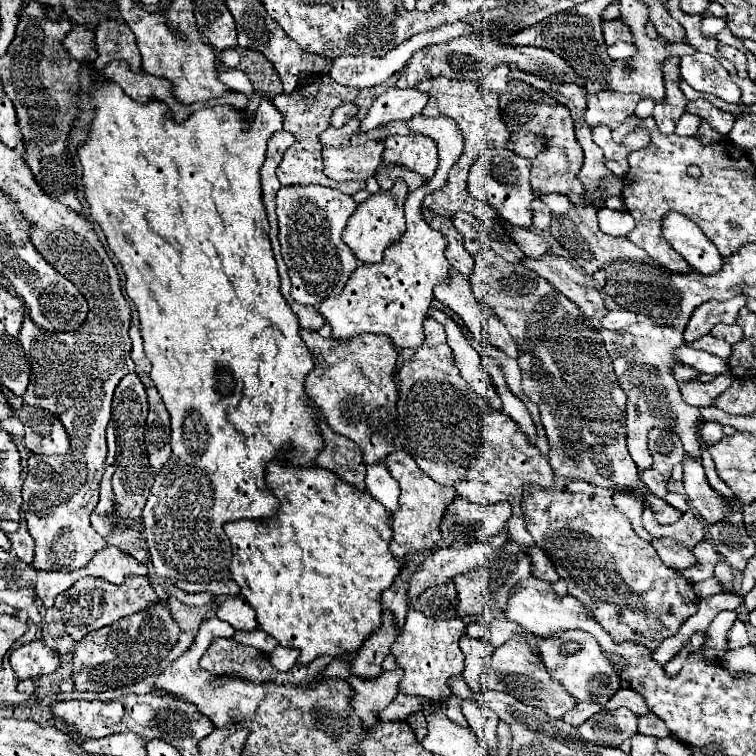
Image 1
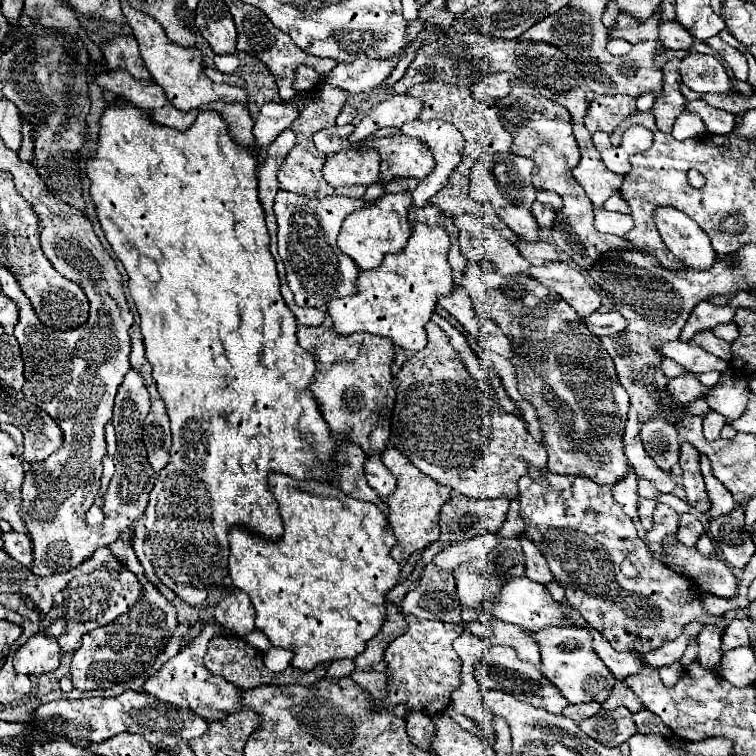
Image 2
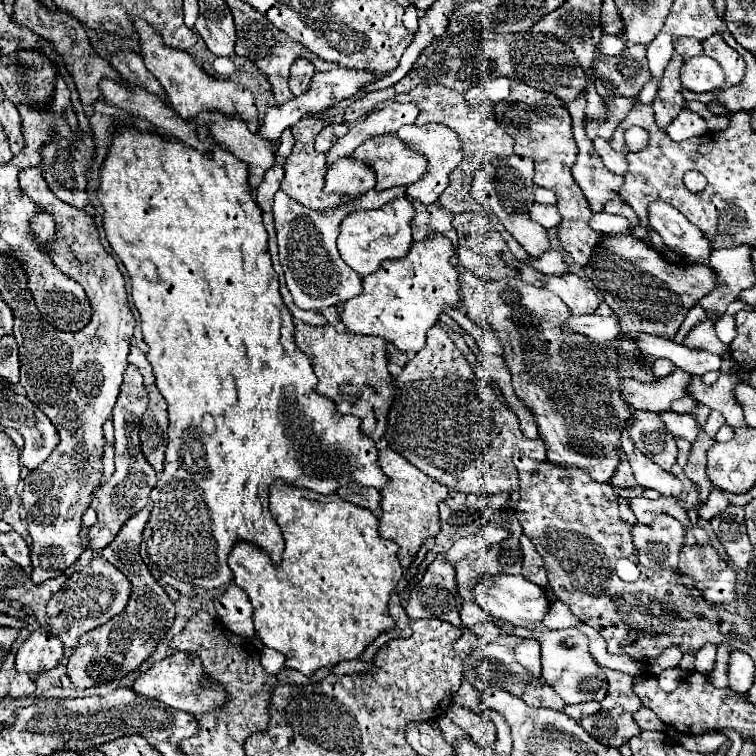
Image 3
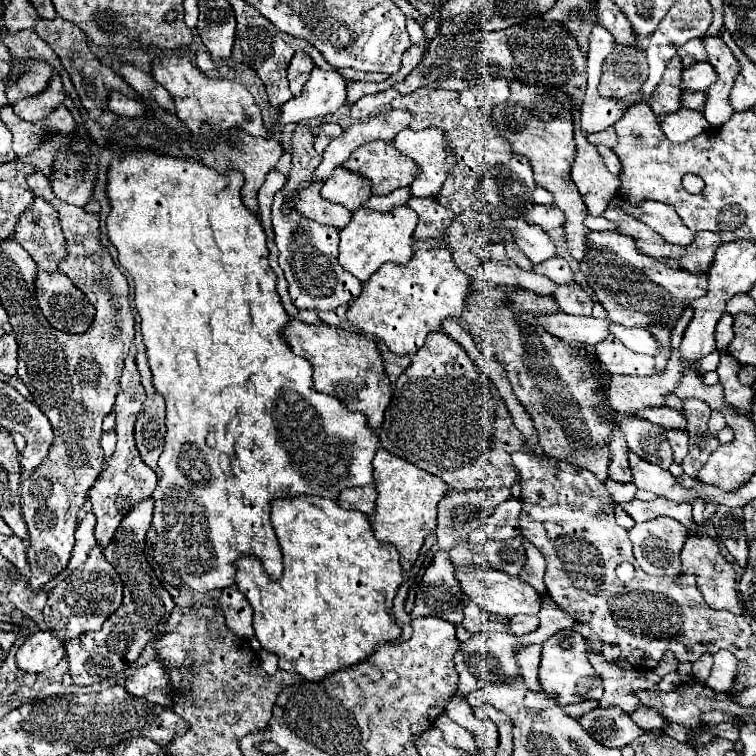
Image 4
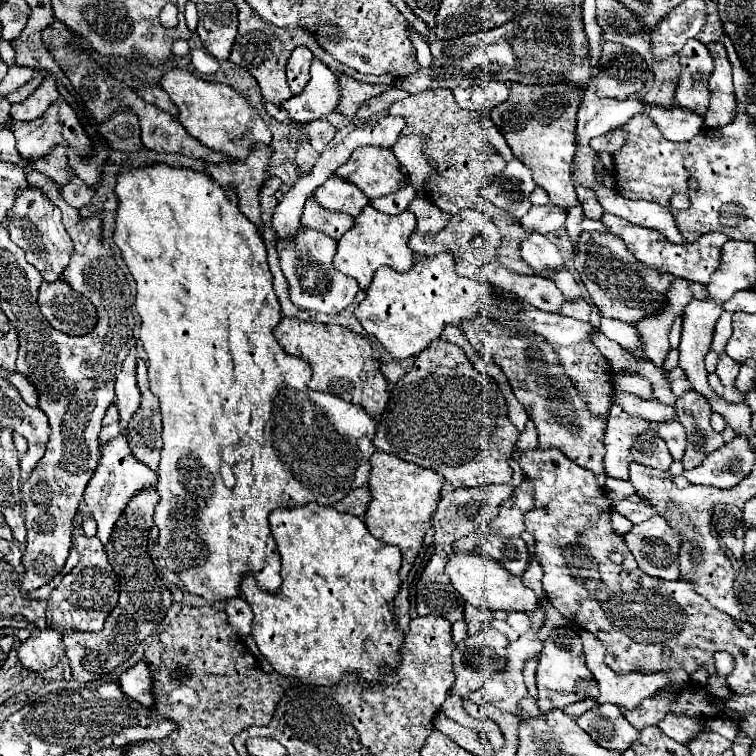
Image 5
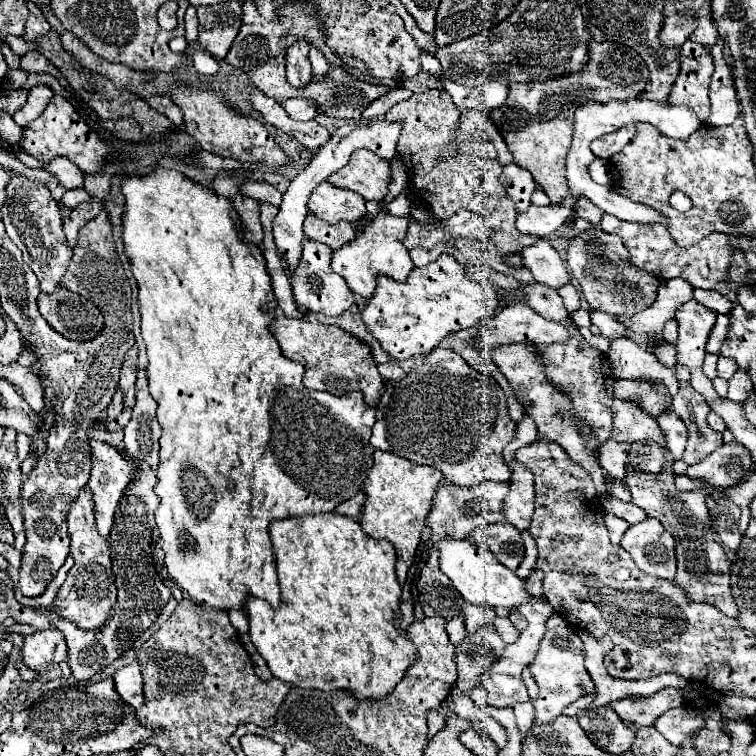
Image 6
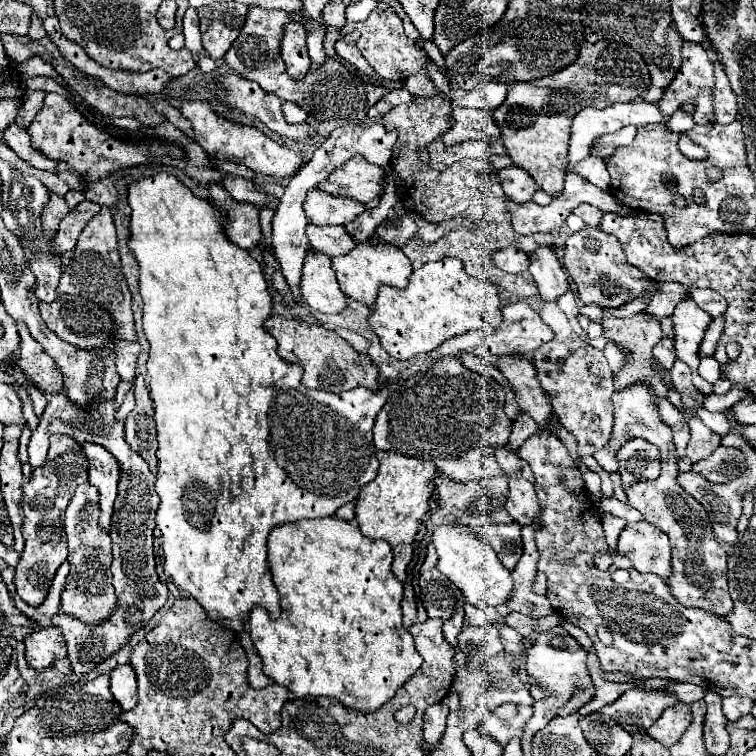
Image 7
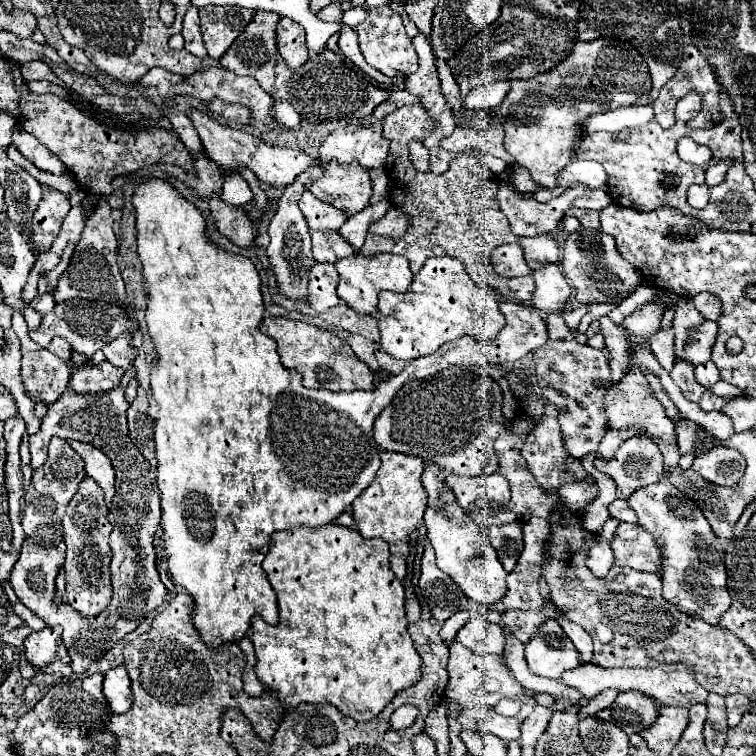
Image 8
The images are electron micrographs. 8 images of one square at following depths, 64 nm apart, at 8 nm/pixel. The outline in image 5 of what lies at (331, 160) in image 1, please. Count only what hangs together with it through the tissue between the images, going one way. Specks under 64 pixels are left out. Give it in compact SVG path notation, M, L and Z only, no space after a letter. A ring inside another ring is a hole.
M336 176L328 178L320 188L314 192L314 200L330 212L344 212L348 216L358 216L362 208L370 202L356 190L354 186L348 186L348 182L340 182Z

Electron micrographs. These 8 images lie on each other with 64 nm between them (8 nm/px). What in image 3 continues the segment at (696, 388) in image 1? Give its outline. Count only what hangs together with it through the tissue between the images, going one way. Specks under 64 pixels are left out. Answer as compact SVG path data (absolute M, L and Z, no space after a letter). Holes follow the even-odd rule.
M462 274L460 276L460 290L462 290L462 304L466 308L468 318L482 318L486 320L492 330L498 334L492 334L488 326L482 326L482 336L478 340L478 348L484 352L503 355L504 362L512 374L512 386L516 396L530 408L534 414L538 434L542 442L546 444L546 456L552 464L564 466L564 468L582 468L588 470L588 474L596 482L610 482L612 470L616 466L616 450L620 444L620 426L630 416L632 410L648 410L648 412L664 412L670 410L670 404L678 398L688 396L686 384L690 380L690 374L674 368L672 374L659 377L652 382L640 382L636 378L620 378L612 364L608 362L606 352L602 346L596 346L594 342L588 342L582 334L568 334L568 330L560 330L560 322L564 318L570 318L570 310L546 288L528 286L520 280L500 280L500 282L484 282L476 278L474 274Z

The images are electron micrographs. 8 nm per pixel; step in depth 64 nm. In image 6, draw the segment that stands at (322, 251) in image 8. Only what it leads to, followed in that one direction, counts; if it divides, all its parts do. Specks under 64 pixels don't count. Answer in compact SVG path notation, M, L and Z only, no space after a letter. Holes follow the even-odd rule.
M312 214L306 216L304 222L304 232L308 238L326 244L332 250L340 250L344 244L352 242L356 232L352 230L350 222L340 222L340 224L324 224L320 218L312 218Z

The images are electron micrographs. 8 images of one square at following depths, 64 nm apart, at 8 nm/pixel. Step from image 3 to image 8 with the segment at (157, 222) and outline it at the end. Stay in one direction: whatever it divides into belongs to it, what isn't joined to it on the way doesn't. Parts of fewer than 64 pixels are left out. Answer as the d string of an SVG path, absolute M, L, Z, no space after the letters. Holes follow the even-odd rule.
M150 180L146 184L140 184L134 194L134 208L136 208L136 228L138 228L138 256L144 264L144 276L146 276L146 290L148 290L148 310L146 310L146 322L148 322L148 332L152 340L156 342L156 350L160 354L154 370L152 370L152 396L160 406L160 416L156 422L156 458L158 458L158 488L160 488L160 498L162 498L162 528L164 528L164 542L166 542L166 562L168 562L168 572L174 580L174 584L182 586L192 598L194 598L194 612L192 612L192 624L198 632L198 636L204 640L208 648L220 648L228 642L238 642L240 638L246 636L246 632L252 626L252 618L260 616L264 622L270 626L278 626L278 602L276 594L266 580L266 574L262 570L262 560L268 554L270 540L274 532L280 530L290 530L296 526L310 526L310 528L320 528L324 524L334 522L342 512L350 508L350 504L360 496L360 492L372 482L372 476L380 468L380 456L376 450L376 440L374 440L374 422L380 416L380 412L392 402L394 394L402 388L402 384L420 380L426 376L434 376L440 370L446 370L450 366L458 368L472 368L472 366L506 366L512 364L520 358L524 358L528 352L534 352L548 340L548 330L544 324L544 318L538 310L532 310L528 304L522 302L502 302L500 310L506 318L506 326L502 332L496 336L492 344L478 344L472 342L472 338L458 338L452 340L440 350L436 350L430 356L418 358L408 362L408 366L398 374L390 376L388 380L380 382L374 390L358 390L358 392L328 392L328 390L308 390L300 382L300 374L294 370L286 370L278 358L278 352L274 352L274 342L264 336L258 330L258 324L264 314L264 304L262 304L262 292L260 292L260 276L254 264L244 258L244 256L234 256L218 248L208 240L204 234L206 222L200 216L200 212L194 208L194 204L186 202L168 182L164 180Z

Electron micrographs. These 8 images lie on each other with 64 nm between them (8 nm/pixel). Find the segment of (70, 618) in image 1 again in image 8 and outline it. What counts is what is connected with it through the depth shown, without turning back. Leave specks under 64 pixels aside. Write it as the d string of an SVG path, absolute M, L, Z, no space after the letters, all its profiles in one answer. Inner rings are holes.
M86 476L74 498L70 500L64 516L62 516L62 530L64 542L68 546L66 552L66 602L76 608L84 616L96 616L106 610L112 598L112 584L110 584L110 544L108 536L112 532L112 524L108 522L108 508L104 502L104 490Z

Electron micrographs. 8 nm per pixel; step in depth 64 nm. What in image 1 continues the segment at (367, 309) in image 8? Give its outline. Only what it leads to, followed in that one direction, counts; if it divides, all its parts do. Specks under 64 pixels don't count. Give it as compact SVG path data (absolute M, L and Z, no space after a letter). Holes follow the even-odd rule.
M396 182L392 190L380 190L376 194L370 194L366 202L358 204L356 212L348 218L348 224L342 232L342 242L354 252L354 256L364 262L364 264L376 264L382 260L382 252L390 246L396 244L404 230L404 200L408 196L408 188L404 182Z

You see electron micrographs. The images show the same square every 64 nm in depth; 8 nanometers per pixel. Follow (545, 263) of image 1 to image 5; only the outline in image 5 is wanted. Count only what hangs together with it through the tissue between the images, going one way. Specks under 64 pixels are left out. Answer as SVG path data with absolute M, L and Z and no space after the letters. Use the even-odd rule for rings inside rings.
M580 298L580 300L574 300L574 302L564 302L564 310L560 310L560 312L566 314L566 316L570 316L570 318L588 322L590 320L590 310L592 310L590 302L586 302L586 300Z

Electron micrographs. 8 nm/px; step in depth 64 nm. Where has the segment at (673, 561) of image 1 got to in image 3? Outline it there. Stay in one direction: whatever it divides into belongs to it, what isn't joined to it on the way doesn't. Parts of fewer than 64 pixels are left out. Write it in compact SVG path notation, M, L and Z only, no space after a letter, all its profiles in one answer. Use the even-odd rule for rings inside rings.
M686 544L680 550L678 572L694 578L703 598L712 606L736 612L736 572L710 544Z

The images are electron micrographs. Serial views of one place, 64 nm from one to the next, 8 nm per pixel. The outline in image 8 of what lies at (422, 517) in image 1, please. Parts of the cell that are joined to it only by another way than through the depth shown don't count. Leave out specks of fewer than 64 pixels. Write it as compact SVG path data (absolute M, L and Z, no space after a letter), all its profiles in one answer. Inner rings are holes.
M380 452L380 468L372 484L356 498L352 504L352 518L358 524L358 532L364 538L382 538L390 546L390 568L398 580L406 576L406 556L408 556L408 538L422 522L426 510L426 492L420 482L422 458L400 454L400 452Z

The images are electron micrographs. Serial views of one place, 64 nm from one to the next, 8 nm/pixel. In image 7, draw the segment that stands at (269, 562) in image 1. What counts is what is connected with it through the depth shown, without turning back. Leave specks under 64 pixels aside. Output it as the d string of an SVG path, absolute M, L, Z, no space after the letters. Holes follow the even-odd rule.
M322 518L322 520L300 520L294 524L284 524L284 526L276 526L270 532L270 574L272 580L280 592L280 606L282 606L282 614L278 620L270 620L266 610L254 608L250 614L250 638L262 658L262 672L276 684L288 688L290 694L294 694L294 698L306 698L306 696L326 696L326 698L334 698L336 702L340 702L342 706L356 710L360 714L372 714L376 712L382 704L388 702L388 698L392 698L396 694L396 690L406 684L416 670L422 664L422 656L416 652L414 648L414 640L412 634L402 626L402 596L404 596L404 588L398 582L398 578L392 574L390 570L392 564L392 550L390 544L384 540L372 540L366 538L360 528L356 524L338 520L338 518Z

